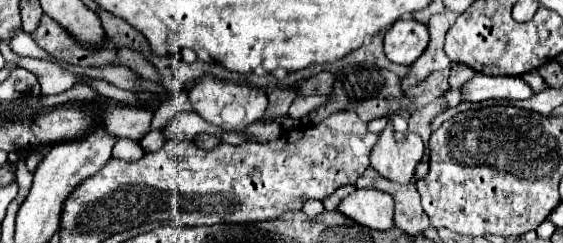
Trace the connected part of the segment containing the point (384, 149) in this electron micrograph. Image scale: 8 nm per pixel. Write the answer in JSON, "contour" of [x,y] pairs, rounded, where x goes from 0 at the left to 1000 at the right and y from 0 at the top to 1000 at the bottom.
{"contour":[[[687,523],[673,588],[659,621],[659,687],[677,728],[705,753],[726,753],[737,720],[737,687],[751,646],[751,580],[737,547],[723,547],[716,580],[702,580],[698,531]]]}

